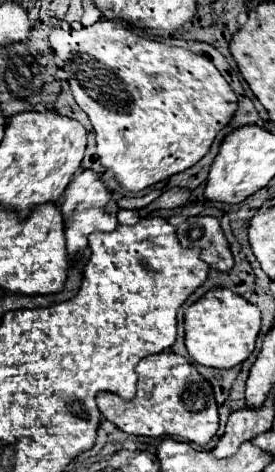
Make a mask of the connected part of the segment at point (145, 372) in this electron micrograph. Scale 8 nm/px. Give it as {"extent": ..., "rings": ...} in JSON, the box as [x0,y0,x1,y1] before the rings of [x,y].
{"extent":[97,353,219,445],"rings":[[[159,353],[149,355],[137,363],[137,395],[131,401],[123,401],[121,397],[113,393],[99,393],[97,395],[97,407],[103,413],[107,421],[111,421],[115,427],[119,427],[125,433],[131,435],[145,435],[145,437],[173,437],[181,441],[189,441],[195,445],[205,445],[211,441],[211,437],[217,433],[219,427],[219,415],[217,415],[217,403],[213,399],[213,389],[207,379],[201,377],[201,373],[195,369],[193,363],[189,363],[185,357],[175,353]]]}

